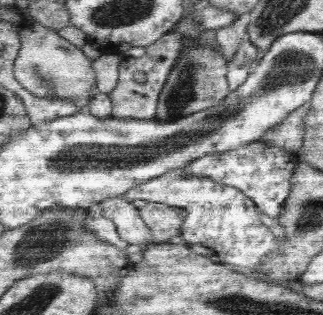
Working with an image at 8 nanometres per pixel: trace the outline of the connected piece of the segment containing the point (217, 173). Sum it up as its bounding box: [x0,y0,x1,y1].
[186,141,299,219]

